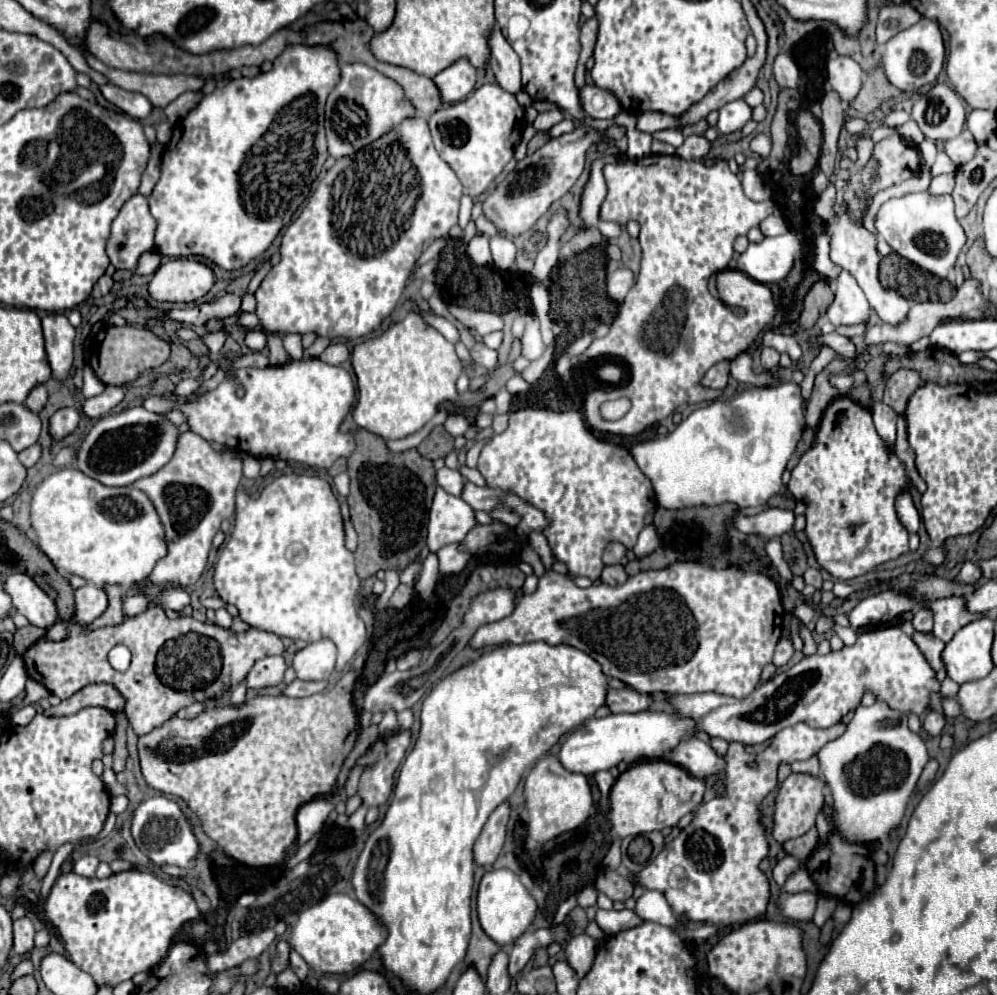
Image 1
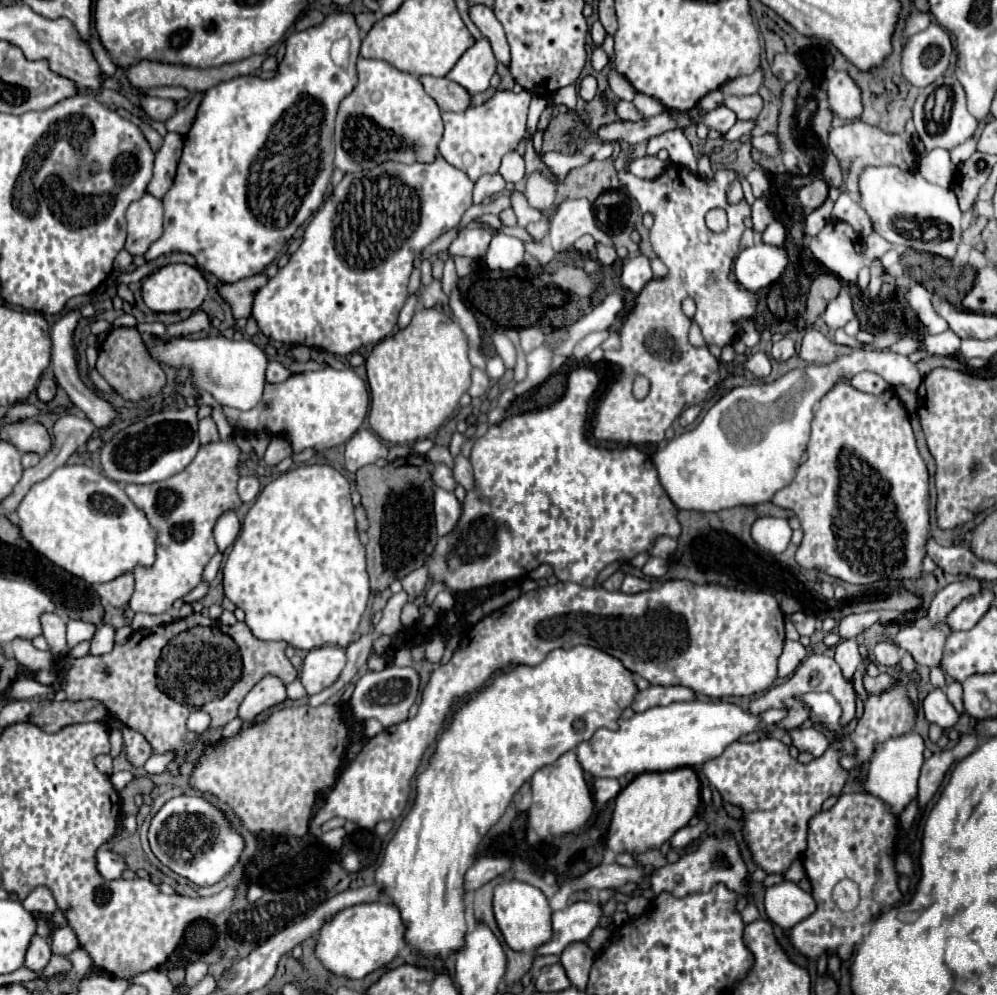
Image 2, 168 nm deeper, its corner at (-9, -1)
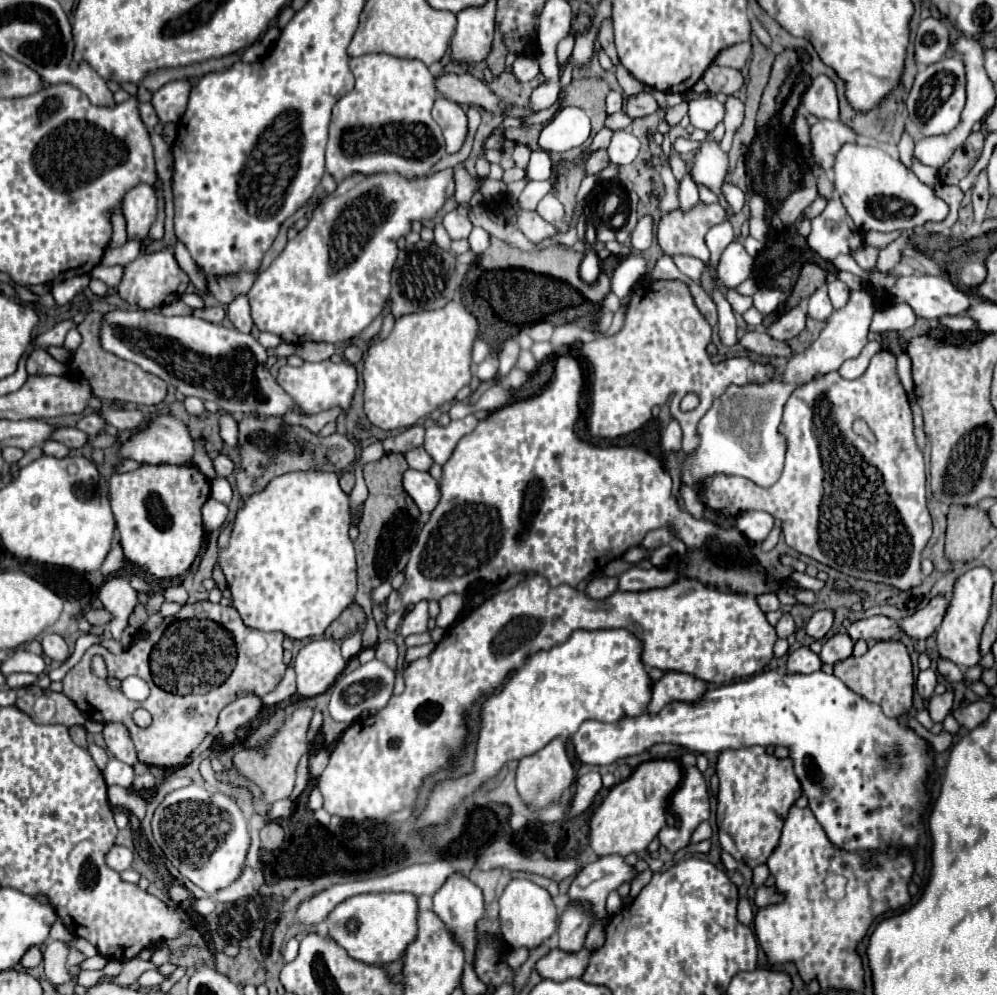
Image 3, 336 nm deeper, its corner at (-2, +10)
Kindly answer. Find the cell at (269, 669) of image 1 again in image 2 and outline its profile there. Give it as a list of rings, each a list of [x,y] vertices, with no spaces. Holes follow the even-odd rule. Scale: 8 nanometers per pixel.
[[[264,677],[242,701],[240,709],[238,709],[238,717],[244,723],[252,723],[256,719],[256,715],[260,715],[262,711],[280,705],[286,699],[286,687],[282,685],[282,681],[278,677]]]

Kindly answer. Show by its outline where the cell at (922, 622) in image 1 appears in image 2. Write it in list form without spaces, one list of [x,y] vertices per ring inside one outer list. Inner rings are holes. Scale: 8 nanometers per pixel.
[[[964,579],[958,583],[952,583],[948,587],[944,587],[932,601],[930,609],[928,609],[928,617],[932,623],[942,623],[946,619],[946,615],[968,595],[980,593],[980,583],[978,579]]]

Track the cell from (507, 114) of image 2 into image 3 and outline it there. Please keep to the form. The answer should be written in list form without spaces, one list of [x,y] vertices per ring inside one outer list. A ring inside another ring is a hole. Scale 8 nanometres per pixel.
[[[437,98],[433,106],[433,118],[443,130],[443,136],[447,142],[447,154],[457,154],[463,148],[469,132],[465,110],[451,100]]]

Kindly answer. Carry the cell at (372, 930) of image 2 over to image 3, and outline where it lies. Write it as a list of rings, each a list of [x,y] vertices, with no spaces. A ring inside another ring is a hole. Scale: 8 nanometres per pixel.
[[[407,892],[357,894],[341,902],[327,916],[329,938],[335,940],[351,958],[365,964],[387,964],[397,960],[417,934],[417,898]]]

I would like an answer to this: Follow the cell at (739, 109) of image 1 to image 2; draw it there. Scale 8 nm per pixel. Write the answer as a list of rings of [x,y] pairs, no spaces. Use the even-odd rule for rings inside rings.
[[[716,107],[712,109],[712,113],[706,113],[704,117],[704,125],[718,133],[726,133],[734,123],[736,123],[736,115],[726,107]]]

